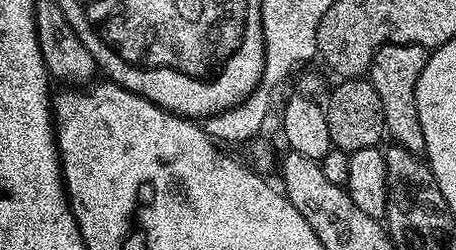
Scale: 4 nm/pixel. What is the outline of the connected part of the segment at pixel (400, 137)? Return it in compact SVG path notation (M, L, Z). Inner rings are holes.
M389 43L375 52L373 63L367 72L367 78L372 83L375 93L379 93L379 102L383 105L388 138L396 146L419 156L425 154L425 142L423 141L423 125L419 125L415 89L419 81L419 73L423 73L423 65L427 65L429 56L430 52L419 45Z

